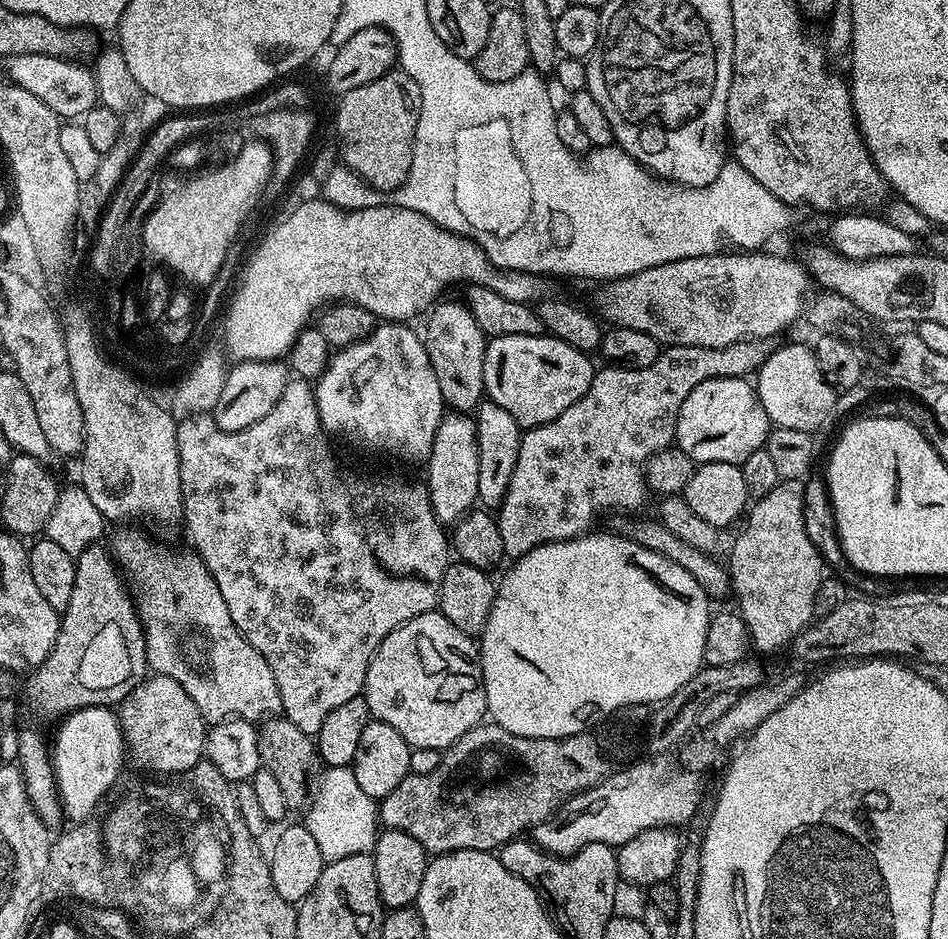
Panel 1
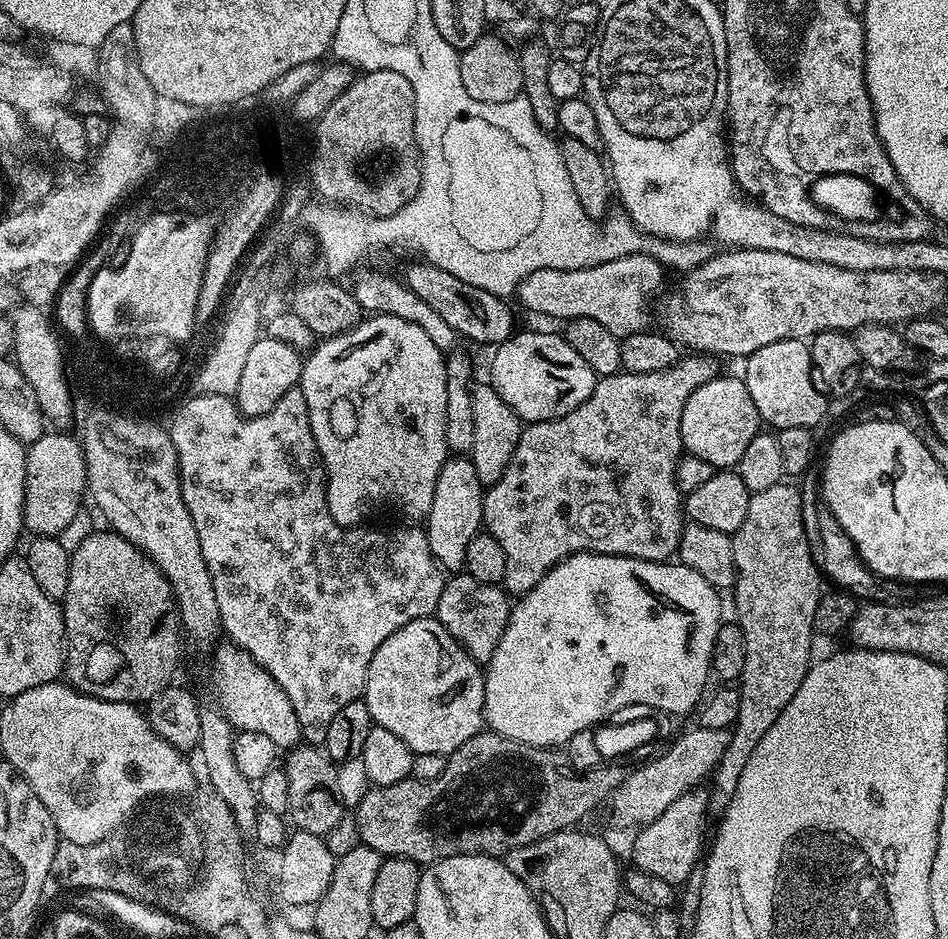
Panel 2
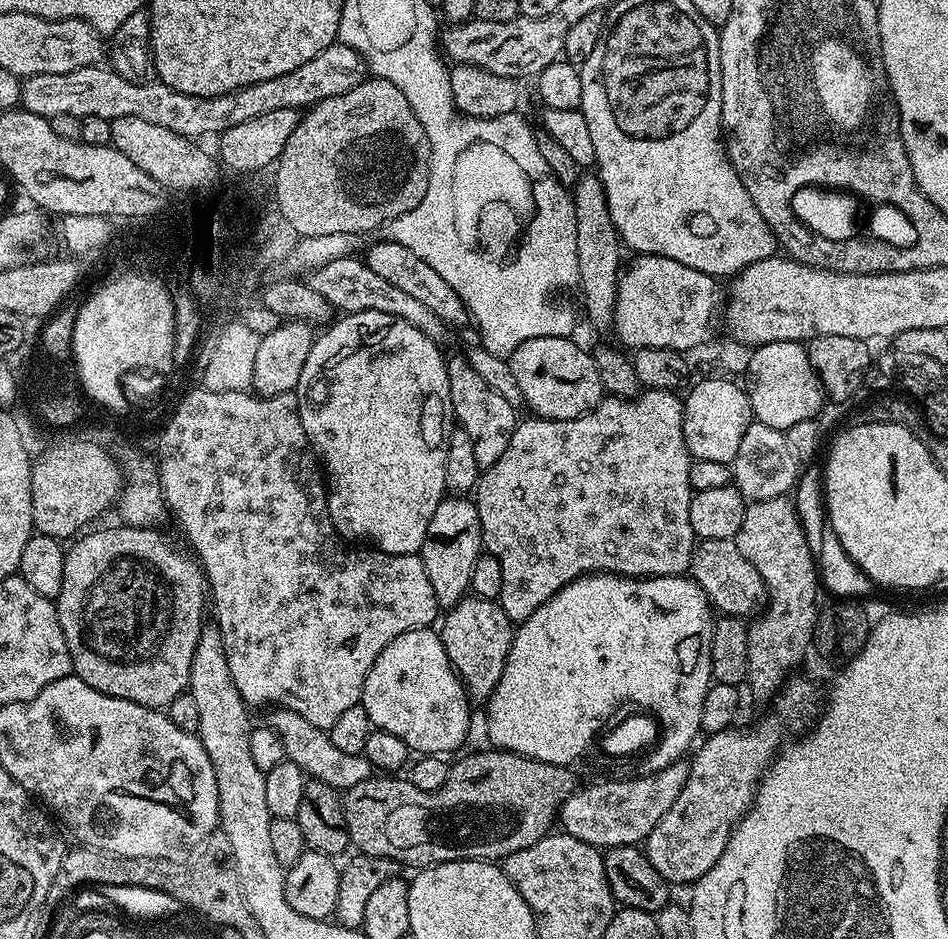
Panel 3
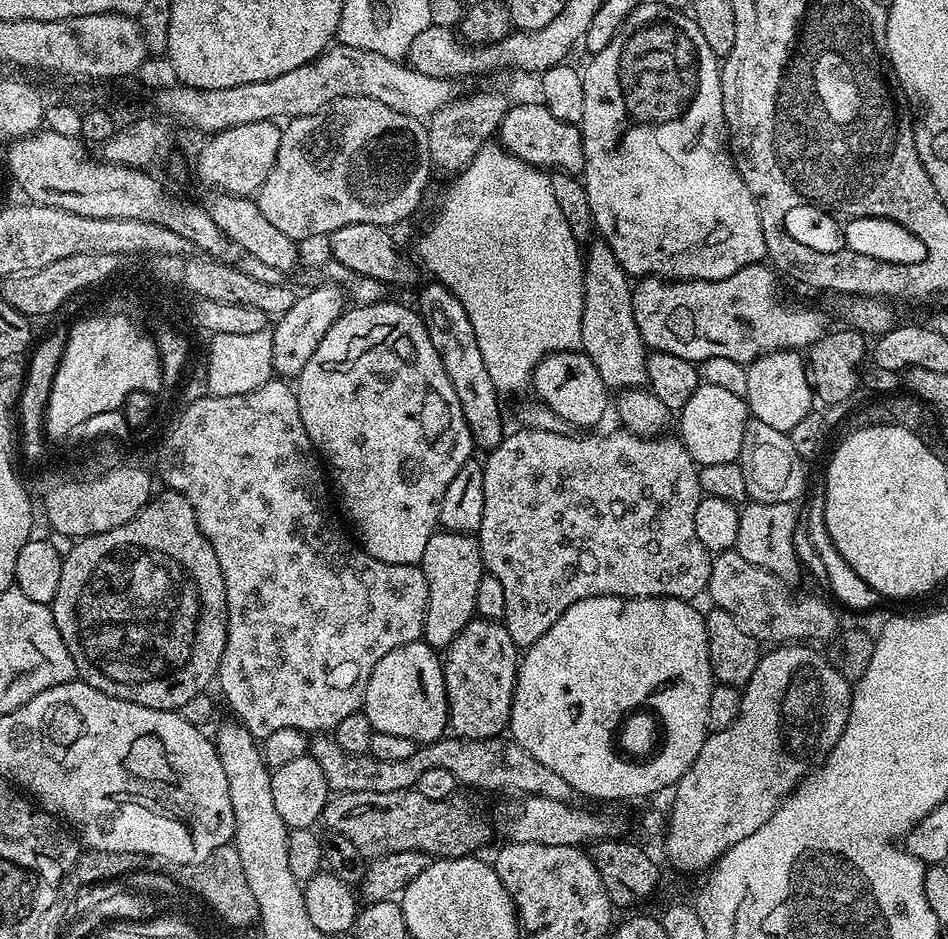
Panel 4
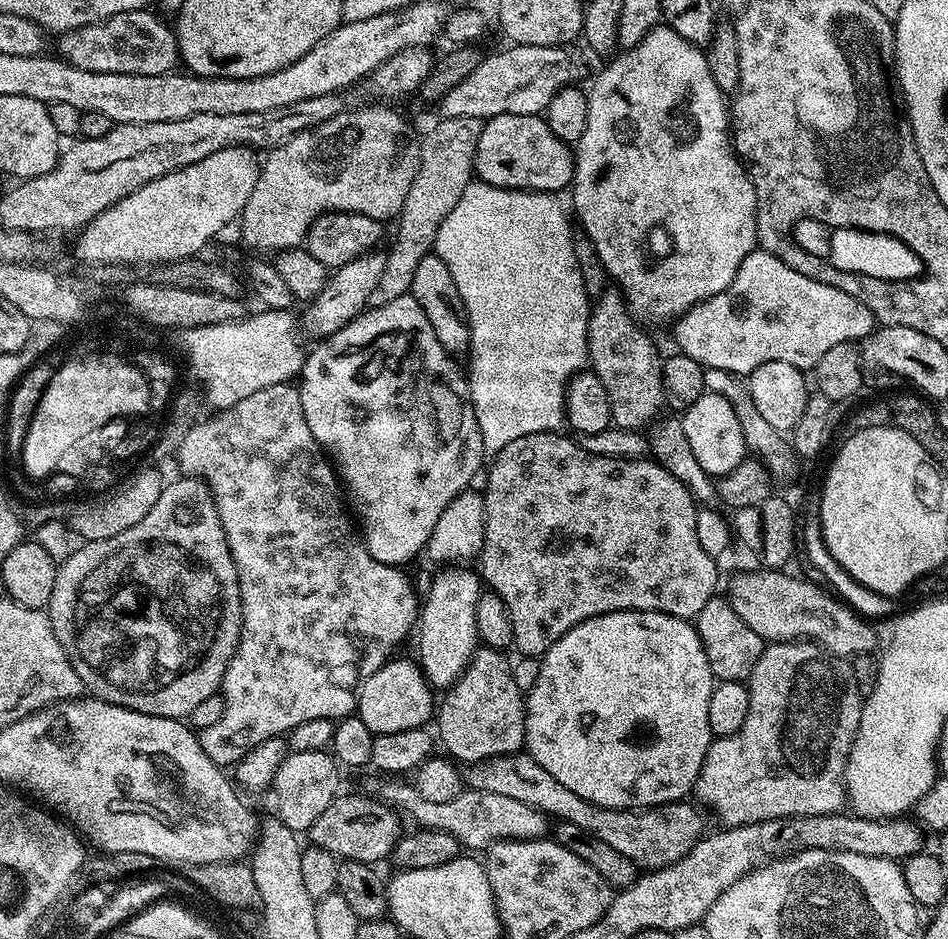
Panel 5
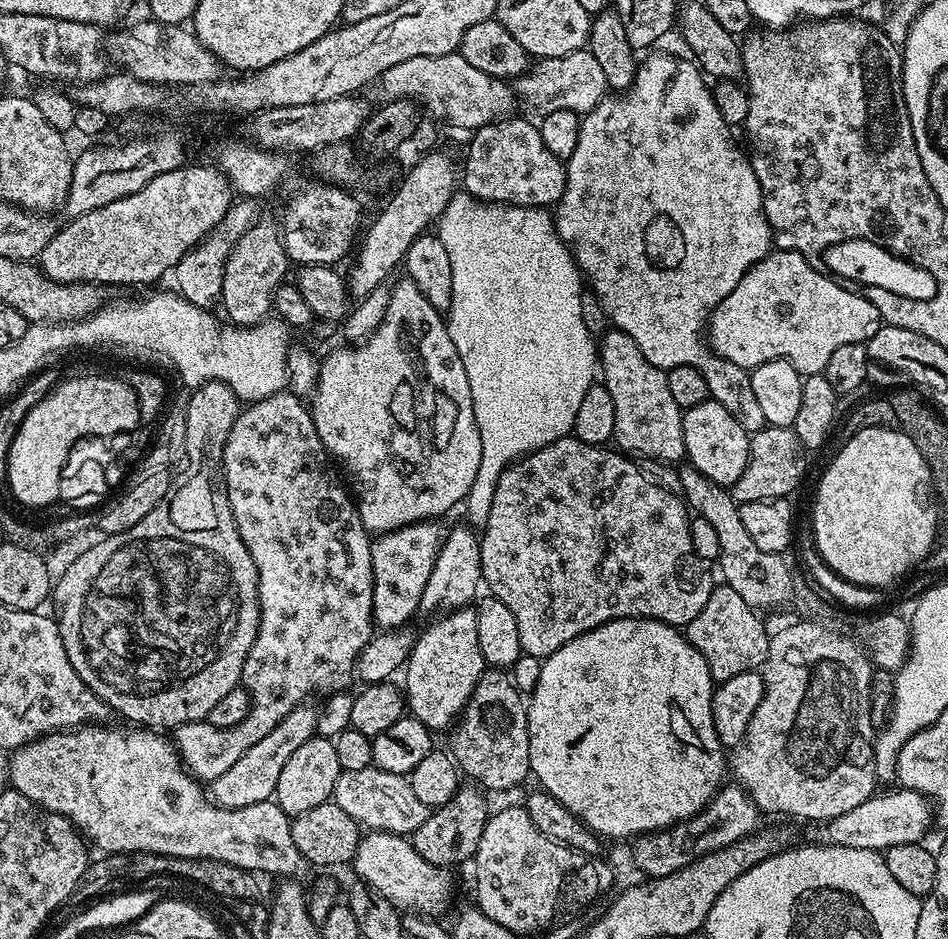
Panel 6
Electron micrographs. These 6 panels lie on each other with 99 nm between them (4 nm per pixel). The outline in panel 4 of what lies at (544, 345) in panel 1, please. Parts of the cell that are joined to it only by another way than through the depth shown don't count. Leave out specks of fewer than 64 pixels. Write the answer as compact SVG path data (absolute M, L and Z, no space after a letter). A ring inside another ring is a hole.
M582 350L549 352L536 363L530 381L536 387L539 399L554 413L561 415L573 429L592 430L596 423L610 412L610 390L598 374L598 366Z

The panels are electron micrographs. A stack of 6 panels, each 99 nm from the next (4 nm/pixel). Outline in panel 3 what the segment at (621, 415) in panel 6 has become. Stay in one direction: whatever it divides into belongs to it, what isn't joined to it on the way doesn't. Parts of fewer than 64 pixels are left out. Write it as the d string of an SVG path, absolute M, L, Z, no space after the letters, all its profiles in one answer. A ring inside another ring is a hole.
M584 174L570 188L574 218L576 219L576 241L578 242L578 292L584 295L584 312L592 324L612 324L612 315L618 294L618 282L622 271L622 245L606 202L606 190L600 177Z

